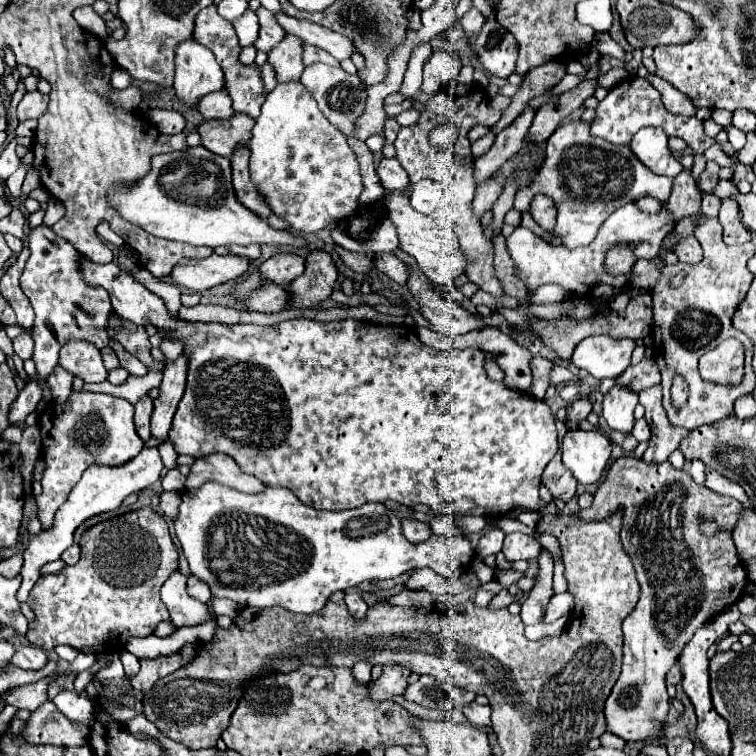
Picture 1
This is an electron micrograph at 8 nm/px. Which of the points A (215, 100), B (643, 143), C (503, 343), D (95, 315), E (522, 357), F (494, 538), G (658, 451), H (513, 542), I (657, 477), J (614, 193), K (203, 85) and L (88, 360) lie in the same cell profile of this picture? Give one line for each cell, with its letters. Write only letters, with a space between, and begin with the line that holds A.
A
B
C E
D
F
G
H
I
J
K
L

